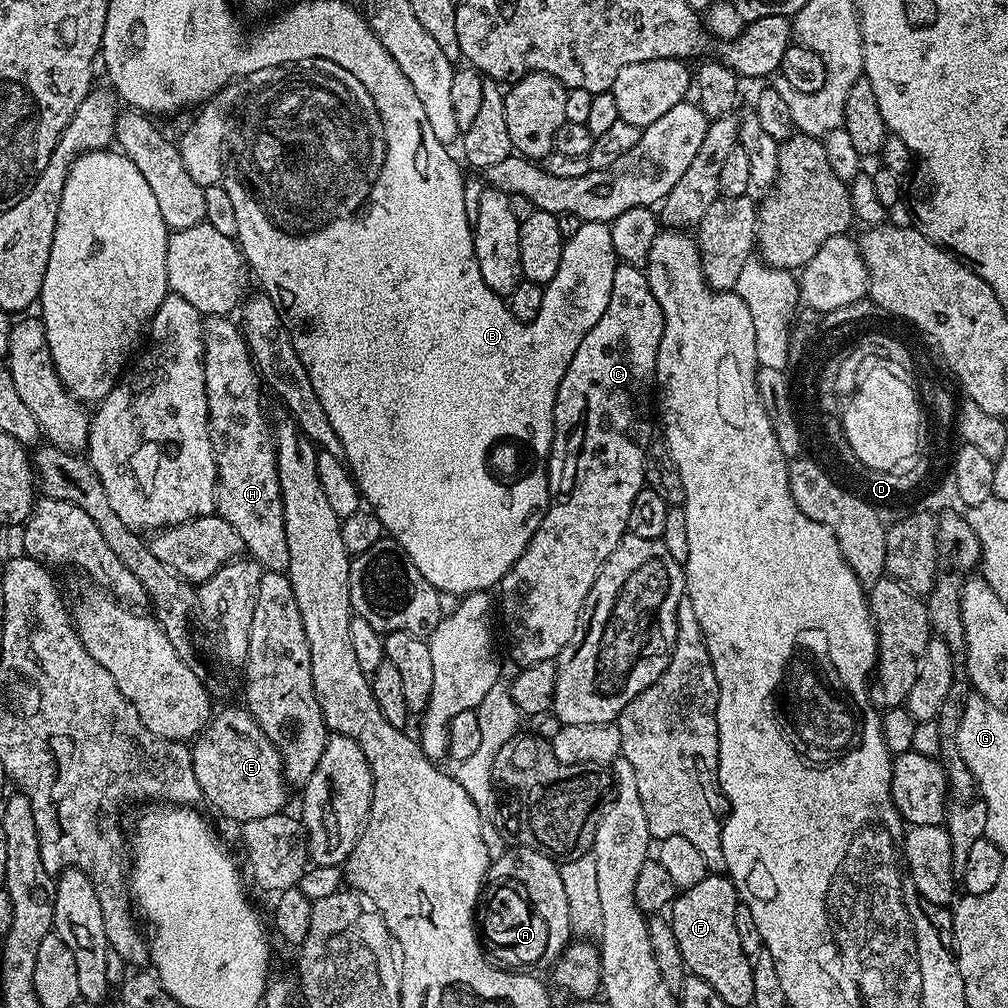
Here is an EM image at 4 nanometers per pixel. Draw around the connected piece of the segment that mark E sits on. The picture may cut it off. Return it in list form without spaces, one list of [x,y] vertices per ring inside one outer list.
[[[247,707],[224,708],[191,741],[194,778],[198,778],[201,797],[209,800],[228,820],[243,822],[284,812],[289,785],[284,778],[280,752],[266,738]]]

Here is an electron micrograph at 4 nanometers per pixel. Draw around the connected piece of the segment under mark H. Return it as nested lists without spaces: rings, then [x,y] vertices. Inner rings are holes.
[[[210,316],[204,321],[204,381],[208,407],[208,434],[216,459],[216,511],[242,538],[247,555],[270,572],[287,573],[290,566],[290,546],[286,546],[284,504],[280,501],[280,483],[276,465],[276,442],[270,420],[264,417],[260,401],[262,381],[252,356],[240,333],[237,321],[228,316]]]

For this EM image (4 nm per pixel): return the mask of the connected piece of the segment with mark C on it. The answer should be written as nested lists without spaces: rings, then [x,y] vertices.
[[[617,263],[614,270],[614,286],[610,286],[610,302],[606,306],[606,314],[602,314],[602,318],[598,318],[598,326],[594,326],[594,330],[590,330],[590,334],[586,334],[586,338],[582,338],[582,346],[578,346],[578,350],[560,383],[560,393],[556,399],[557,405],[561,409],[584,408],[584,417],[577,424],[568,424],[565,428],[563,425],[563,435],[564,432],[568,435],[568,445],[564,448],[564,456],[568,460],[564,460],[560,464],[560,481],[556,484],[557,496],[553,495],[551,497],[546,514],[542,518],[534,538],[530,538],[530,542],[526,546],[526,550],[522,550],[518,562],[514,562],[514,566],[500,579],[498,585],[498,593],[500,592],[498,608],[499,611],[500,608],[504,611],[504,624],[508,627],[509,632],[508,648],[512,651],[512,660],[516,663],[516,666],[527,666],[538,662],[546,662],[547,660],[555,661],[559,657],[561,650],[572,641],[576,629],[580,626],[580,614],[584,610],[584,603],[602,570],[602,566],[606,562],[606,558],[610,558],[610,554],[614,554],[618,542],[622,542],[622,538],[628,532],[630,506],[634,506],[634,498],[638,498],[638,494],[646,487],[644,463],[646,462],[648,445],[653,443],[654,440],[654,436],[652,436],[654,381],[656,378],[658,346],[662,342],[663,329],[662,306],[658,306],[658,298],[654,298],[654,294],[650,290],[650,282],[645,269],[634,264]]]

